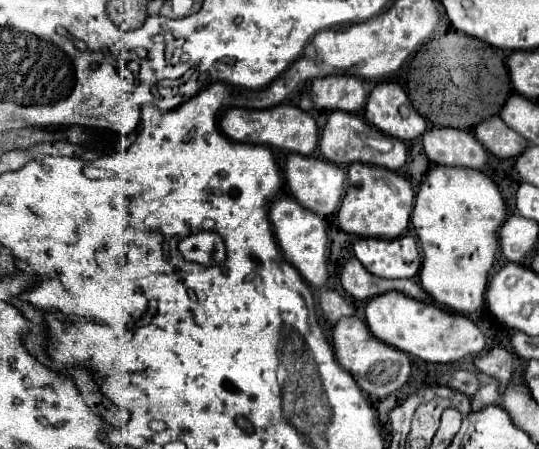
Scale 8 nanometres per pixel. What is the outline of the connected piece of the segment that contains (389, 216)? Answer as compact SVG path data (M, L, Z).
M359 162L349 166L347 176L347 194L337 212L337 222L341 230L363 238L399 238L409 226L409 218L415 204L415 192L409 180L393 170Z

